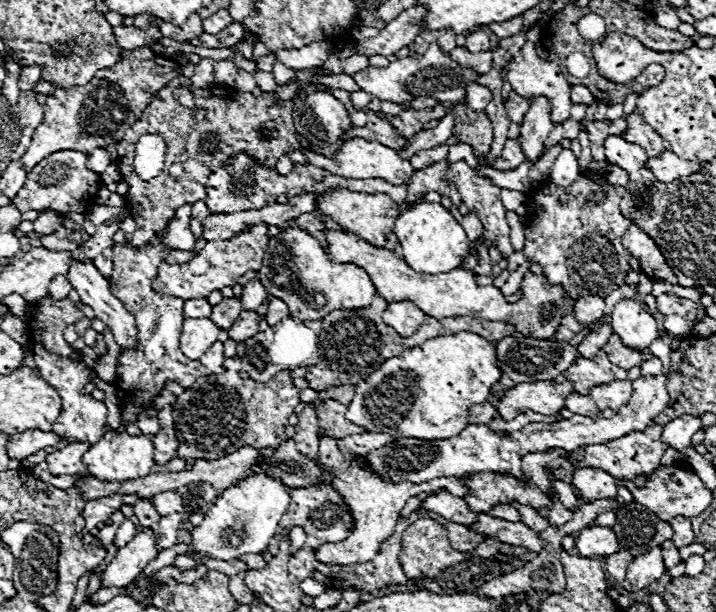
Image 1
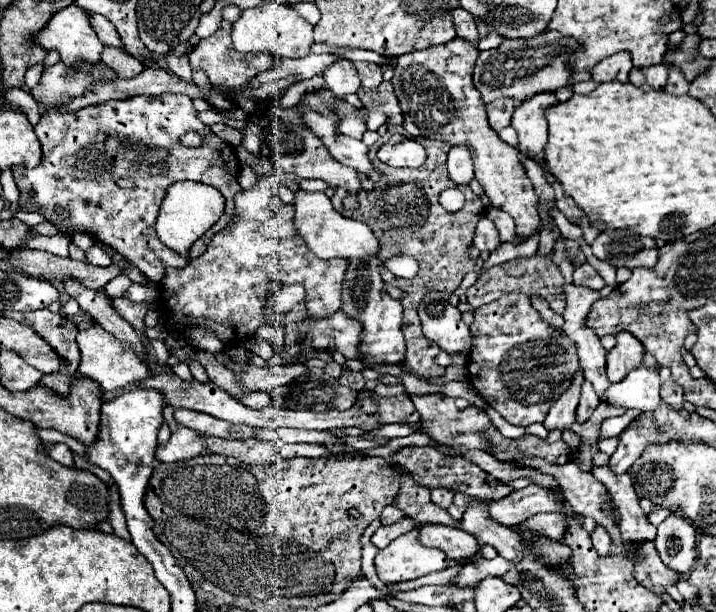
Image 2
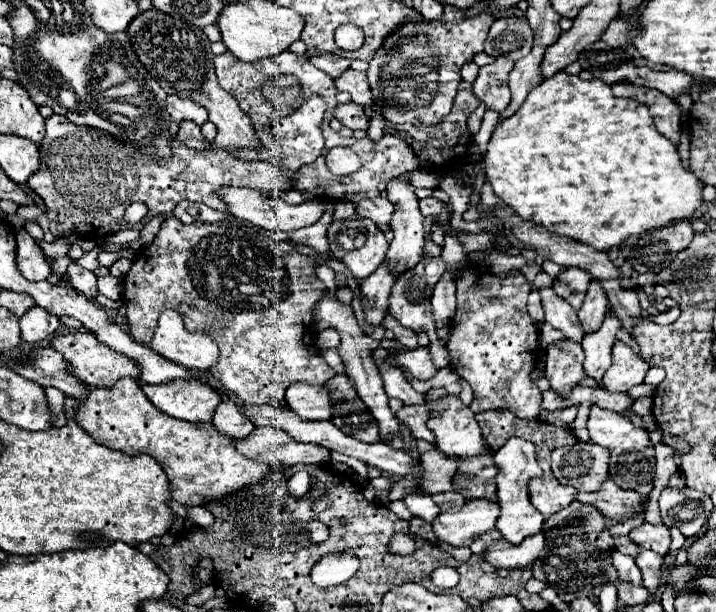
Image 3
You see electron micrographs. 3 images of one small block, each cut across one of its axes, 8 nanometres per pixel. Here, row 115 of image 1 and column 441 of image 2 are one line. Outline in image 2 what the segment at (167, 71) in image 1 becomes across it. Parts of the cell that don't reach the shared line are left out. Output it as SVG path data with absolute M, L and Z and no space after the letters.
M460 38L400 56L394 66L392 86L404 112L404 130L410 136L442 140L450 146L466 146L472 154L474 178L484 188L490 204L508 212L516 222L516 232L526 240L540 226L540 216L536 212L538 196L528 176L524 176L518 150L500 140L488 124L484 100L480 100L480 92L476 92L472 84L476 58L476 46Z

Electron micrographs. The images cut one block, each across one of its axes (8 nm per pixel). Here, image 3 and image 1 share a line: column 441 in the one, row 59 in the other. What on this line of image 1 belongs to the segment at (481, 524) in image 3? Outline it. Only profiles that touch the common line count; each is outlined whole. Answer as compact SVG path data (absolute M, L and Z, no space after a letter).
M526 42L522 46L522 50L512 58L510 70L508 70L506 78L512 84L512 90L516 94L520 94L522 98L528 98L528 100L534 100L538 96L548 98L550 100L550 106L552 106L552 122L554 124L564 122L564 120L570 118L570 108L572 108L570 88L572 86L566 82L566 78L562 74L562 68L556 62L544 62L544 60L538 58L536 48L534 48L534 42Z

